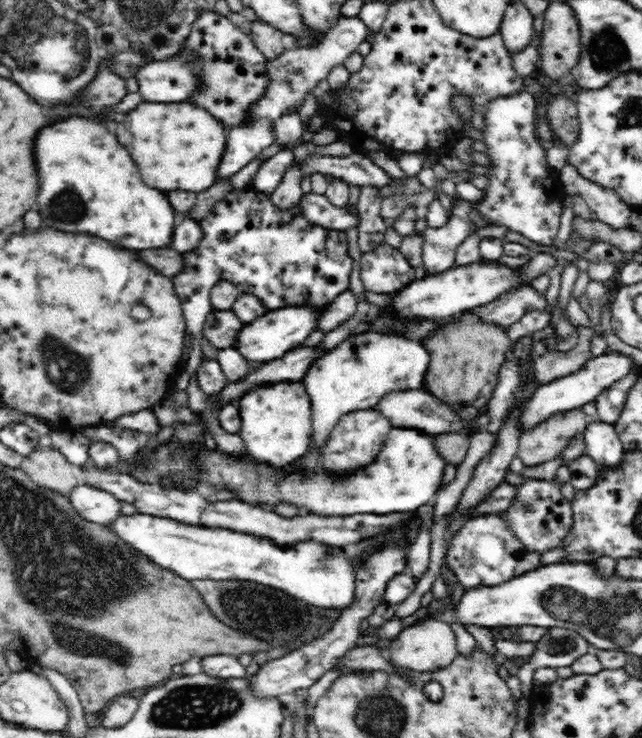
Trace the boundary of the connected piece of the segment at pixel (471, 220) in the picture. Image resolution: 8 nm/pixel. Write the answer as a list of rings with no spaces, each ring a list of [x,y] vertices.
[[[516,92],[515,95],[500,96],[492,99],[486,104],[486,130],[482,131],[485,151],[484,154],[489,160],[486,165],[488,184],[483,191],[480,201],[468,202],[468,200],[457,199],[449,209],[450,216],[448,223],[441,228],[428,227],[423,234],[423,265],[428,275],[440,275],[456,266],[456,248],[468,237],[478,232],[480,228],[488,226],[498,226],[510,232],[519,233],[539,245],[551,246],[558,234],[563,202],[552,200],[550,190],[546,184],[538,182],[550,176],[553,169],[546,161],[546,151],[548,144],[537,135],[536,123],[536,100],[528,92]]]

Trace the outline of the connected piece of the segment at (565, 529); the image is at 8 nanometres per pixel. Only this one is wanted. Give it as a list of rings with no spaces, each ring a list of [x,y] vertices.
[[[530,479],[516,488],[516,496],[506,510],[498,513],[502,516],[524,548],[533,553],[544,554],[560,546],[560,542],[572,528],[572,507],[560,491],[555,480]]]

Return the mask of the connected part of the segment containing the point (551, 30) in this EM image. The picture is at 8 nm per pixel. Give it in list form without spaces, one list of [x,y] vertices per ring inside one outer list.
[[[549,2],[549,6],[543,14],[544,22],[541,37],[542,50],[540,50],[540,52],[542,52],[542,68],[544,68],[546,76],[558,80],[558,86],[560,86],[562,92],[556,92],[556,94],[563,94],[564,88],[568,88],[568,86],[572,84],[571,70],[576,66],[581,55],[580,27],[572,8],[565,2]]]

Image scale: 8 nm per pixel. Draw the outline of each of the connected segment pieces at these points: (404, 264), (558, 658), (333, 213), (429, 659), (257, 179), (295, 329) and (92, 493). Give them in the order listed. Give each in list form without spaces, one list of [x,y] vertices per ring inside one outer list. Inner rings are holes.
[[[385,242],[378,247],[360,260],[360,278],[365,290],[394,293],[416,279],[414,267],[408,263],[400,248]]]
[[[549,628],[538,642],[534,643],[532,658],[518,668],[522,695],[531,698],[532,680],[538,669],[570,667],[581,656],[592,652],[589,642],[578,632],[567,628]]]
[[[304,193],[298,206],[311,225],[319,225],[321,228],[346,231],[360,223],[356,212],[348,207],[333,206],[324,195]]]
[[[436,619],[424,620],[419,625],[402,629],[396,640],[386,648],[391,662],[409,671],[433,672],[446,668],[459,654],[456,649],[456,637],[450,625]]]
[[[287,148],[264,160],[253,177],[251,187],[259,192],[271,194],[282,182],[286,171],[294,165],[294,157],[292,150]]]
[[[308,306],[270,310],[240,330],[233,348],[240,352],[245,359],[254,360],[254,362],[267,363],[279,359],[286,352],[302,346],[312,333],[318,331],[317,325],[322,311],[324,311],[322,307],[319,310],[313,310],[313,307]]]
[[[82,484],[75,486],[69,496],[78,514],[101,525],[111,525],[122,514],[122,505],[112,493]]]

